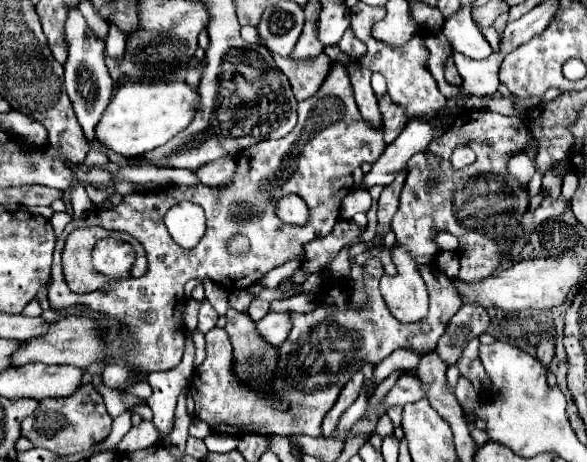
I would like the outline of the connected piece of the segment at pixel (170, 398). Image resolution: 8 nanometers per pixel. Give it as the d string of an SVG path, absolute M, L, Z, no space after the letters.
M191 332L185 334L185 354L179 366L167 370L167 372L153 372L147 374L145 380L151 384L153 394L147 400L147 406L153 410L153 422L157 430L163 432L163 438L169 436L169 430L173 428L173 412L177 404L177 396L183 388L189 386L191 376L195 372L195 344L191 340Z

